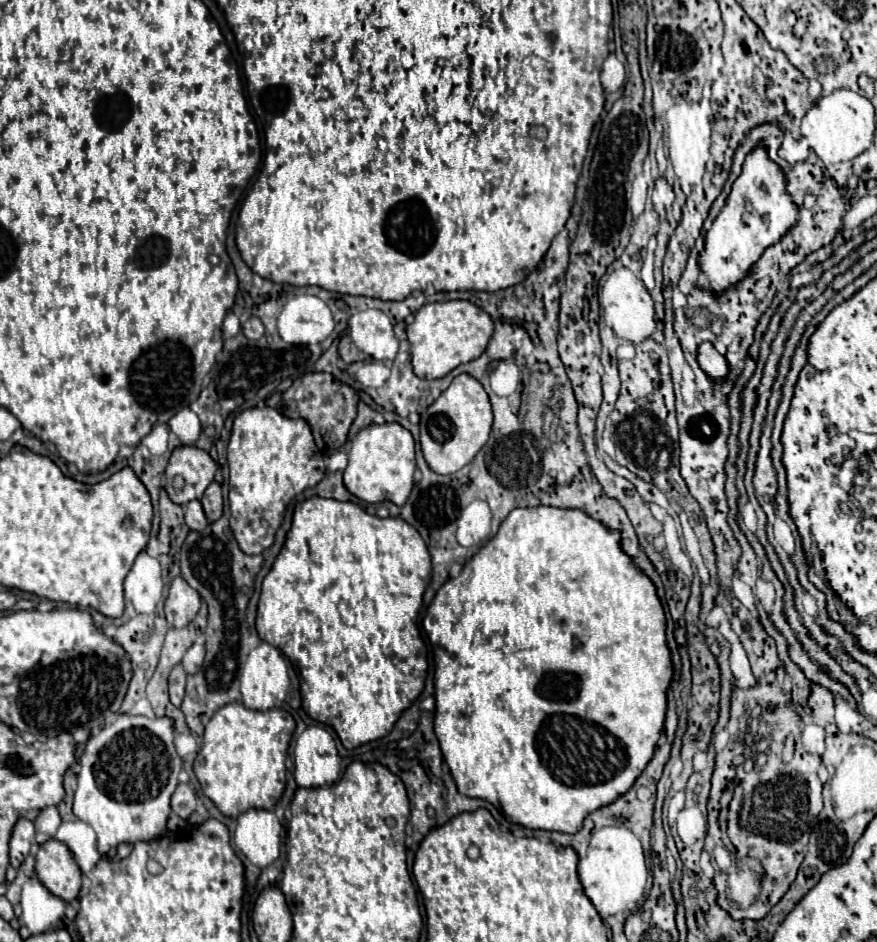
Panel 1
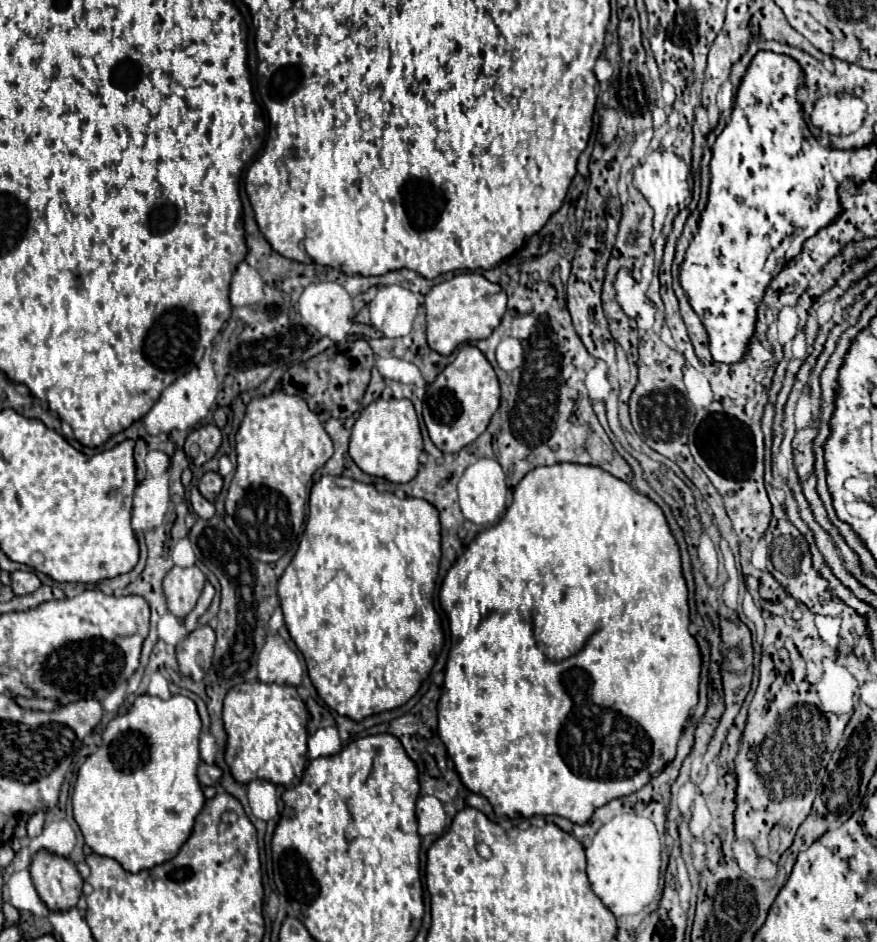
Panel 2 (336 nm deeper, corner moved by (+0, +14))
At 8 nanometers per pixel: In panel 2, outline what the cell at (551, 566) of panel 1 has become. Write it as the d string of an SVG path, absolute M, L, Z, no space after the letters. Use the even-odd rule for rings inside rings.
M554 463L528 471L516 485L514 501L504 517L496 525L480 531L466 553L458 557L446 573L440 587L440 605L450 619L452 647L446 663L442 697L438 701L438 735L462 783L472 793L484 795L496 815L506 815L510 819L560 815L572 823L586 825L598 807L642 789L654 773L660 773L676 757L676 745L684 731L684 723L698 703L702 657L694 635L688 633L688 587L682 575L678 543L668 527L664 511L630 483L596 465L580 463Z

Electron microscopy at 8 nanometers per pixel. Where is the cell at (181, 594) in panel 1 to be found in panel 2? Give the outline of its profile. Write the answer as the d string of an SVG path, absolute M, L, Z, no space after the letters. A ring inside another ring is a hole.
M172 567L164 577L168 611L178 619L184 619L194 609L204 581L206 577L198 567Z

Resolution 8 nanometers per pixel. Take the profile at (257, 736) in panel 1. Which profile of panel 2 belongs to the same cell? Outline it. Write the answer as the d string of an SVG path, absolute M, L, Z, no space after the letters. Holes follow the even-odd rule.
M254 681L232 687L224 699L224 727L228 733L224 757L234 779L238 783L266 779L274 785L296 785L308 763L308 721L310 713L292 685Z

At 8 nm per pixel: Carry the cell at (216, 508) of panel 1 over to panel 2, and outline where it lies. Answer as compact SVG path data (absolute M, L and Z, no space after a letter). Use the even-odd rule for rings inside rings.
M204 473L198 483L198 489L208 501L214 501L222 489L222 477L218 473Z

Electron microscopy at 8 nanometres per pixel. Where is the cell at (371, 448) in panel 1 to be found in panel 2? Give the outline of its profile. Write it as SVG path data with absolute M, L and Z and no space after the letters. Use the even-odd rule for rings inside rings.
M376 399L360 413L352 427L350 457L364 473L384 477L392 483L408 483L418 473L420 453L422 433L410 399Z

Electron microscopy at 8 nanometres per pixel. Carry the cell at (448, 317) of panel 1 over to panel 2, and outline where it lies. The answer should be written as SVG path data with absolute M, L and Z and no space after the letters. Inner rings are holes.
M460 273L440 285L434 285L426 295L424 307L428 345L440 355L450 355L462 343L488 339L492 335L506 311L506 293L498 283L488 281L480 273Z

